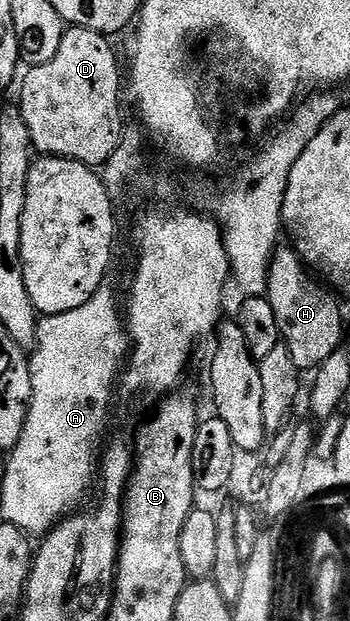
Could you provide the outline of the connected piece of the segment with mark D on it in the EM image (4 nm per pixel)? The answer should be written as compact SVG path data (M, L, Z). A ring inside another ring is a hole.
M69 26L63 36L63 44L59 44L59 52L55 56L55 60L47 60L47 64L39 64L38 66L28 67L24 71L21 82L21 99L19 105L21 115L27 124L27 130L31 132L31 140L33 141L34 151L38 155L48 156L51 158L70 158L76 162L82 162L84 166L92 166L101 168L108 163L109 158L119 148L123 137L123 129L121 130L121 90L123 94L123 66L117 63L117 54L113 51L113 46L106 35L95 32L91 28L83 28L82 26Z

